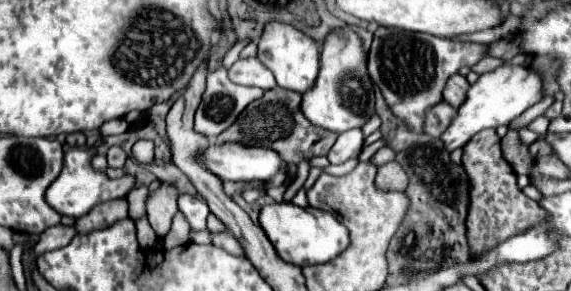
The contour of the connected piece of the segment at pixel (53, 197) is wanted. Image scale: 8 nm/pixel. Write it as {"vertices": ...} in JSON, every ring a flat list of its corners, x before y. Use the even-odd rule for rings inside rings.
{"vertices":[[69,148,65,152,65,166,45,194,47,202,59,214,65,214,65,216,71,216,71,218,81,218,83,214,87,214,97,204,103,204,107,200,127,198,127,194,135,188,135,182,137,182,135,176,125,174,121,178,109,178,105,172,95,170,93,164,91,164,95,154,97,154,95,148]]}

